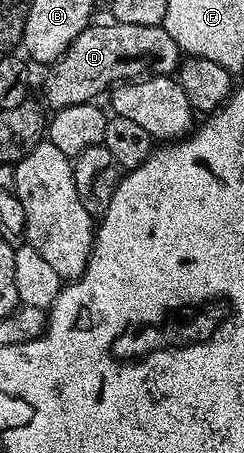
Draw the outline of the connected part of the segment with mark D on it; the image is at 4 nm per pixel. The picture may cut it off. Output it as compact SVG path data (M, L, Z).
M94 22L83 29L56 63L48 64L41 91L53 111L67 105L92 103L114 85L154 73L172 76L183 62L183 52L162 26Z

